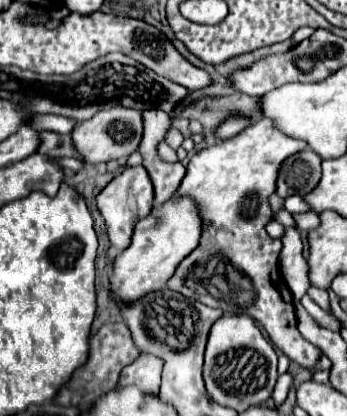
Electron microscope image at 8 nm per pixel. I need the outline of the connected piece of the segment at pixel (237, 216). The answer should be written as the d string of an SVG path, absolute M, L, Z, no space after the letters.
M260 117L254 125L246 127L238 135L224 139L212 147L202 149L202 151L196 151L190 157L188 167L186 167L186 175L184 175L176 195L190 197L198 205L202 215L210 215L210 219L208 219L208 225L202 229L200 245L176 267L174 275L168 279L168 289L182 293L188 299L196 299L204 305L218 307L224 313L250 315L254 321L258 321L266 329L270 341L288 359L300 363L302 367L312 369L318 365L318 357L322 351L318 347L314 347L312 343L308 343L300 335L300 331L296 327L296 311L294 311L290 291L286 291L286 297L280 295L280 291L278 291L278 287L282 283L282 275L278 269L278 255L282 249L282 241L272 239L264 231L264 225L272 219L272 209L270 209L268 197L276 191L278 167L288 155L294 155L296 151L302 151L304 147L306 147L304 141L292 139L292 137L284 135L282 131L276 131L272 127L270 119Z

